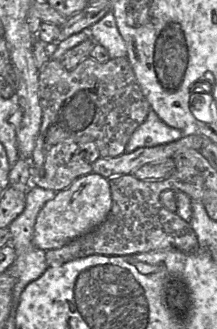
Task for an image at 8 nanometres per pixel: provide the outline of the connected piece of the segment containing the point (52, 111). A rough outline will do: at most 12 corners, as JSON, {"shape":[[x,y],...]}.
{"shape":[[127,56],[39,71],[33,170],[50,147],[126,153],[151,110]]}

